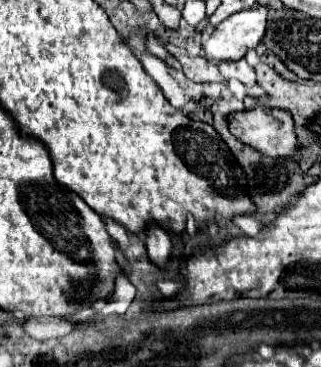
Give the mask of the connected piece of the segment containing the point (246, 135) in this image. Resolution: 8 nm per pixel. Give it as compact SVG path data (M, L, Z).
M256 106L228 114L228 130L240 142L268 156L294 156L294 122L286 110Z

